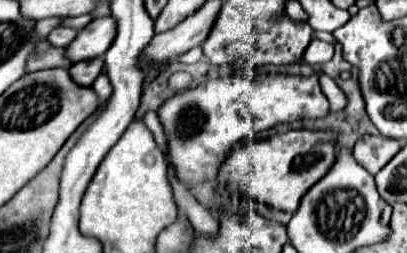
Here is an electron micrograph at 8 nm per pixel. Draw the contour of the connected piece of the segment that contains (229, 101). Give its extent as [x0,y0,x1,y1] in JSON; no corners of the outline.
[158,71,330,185]

